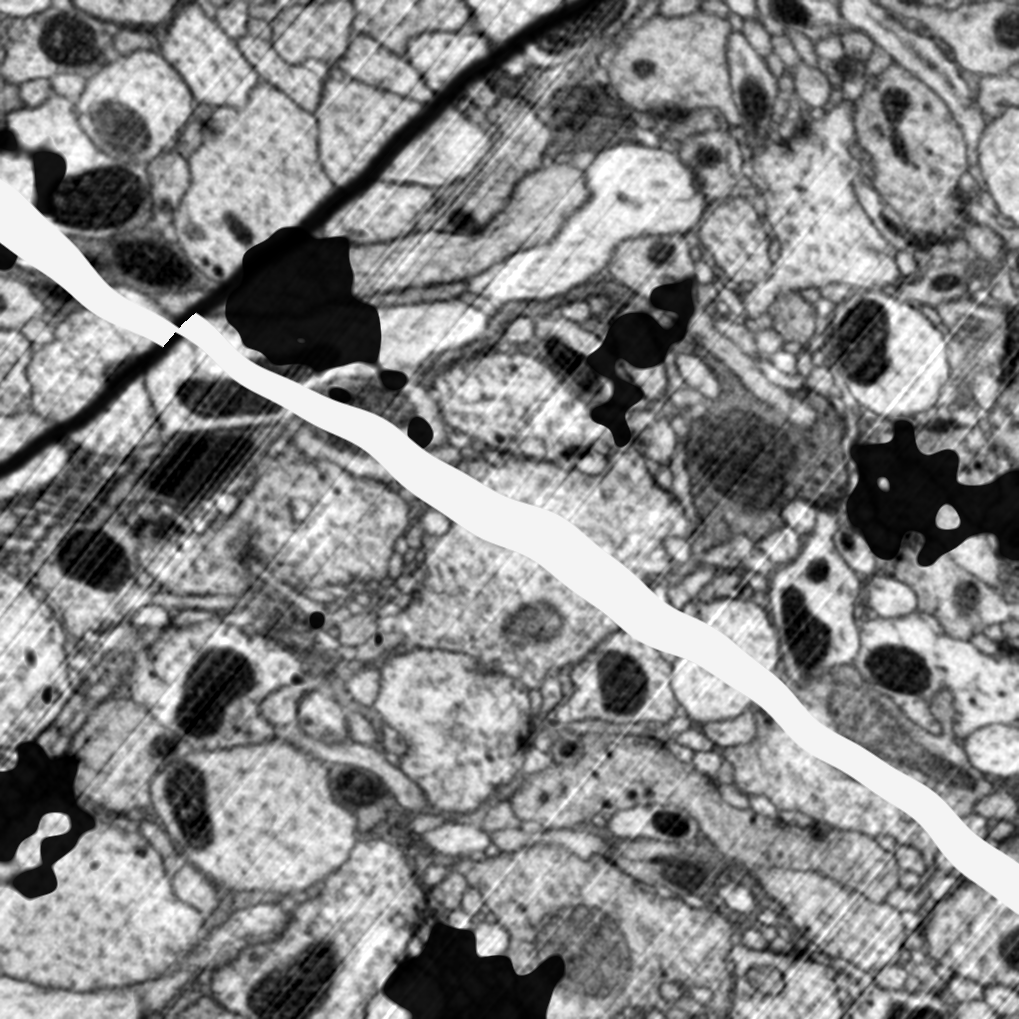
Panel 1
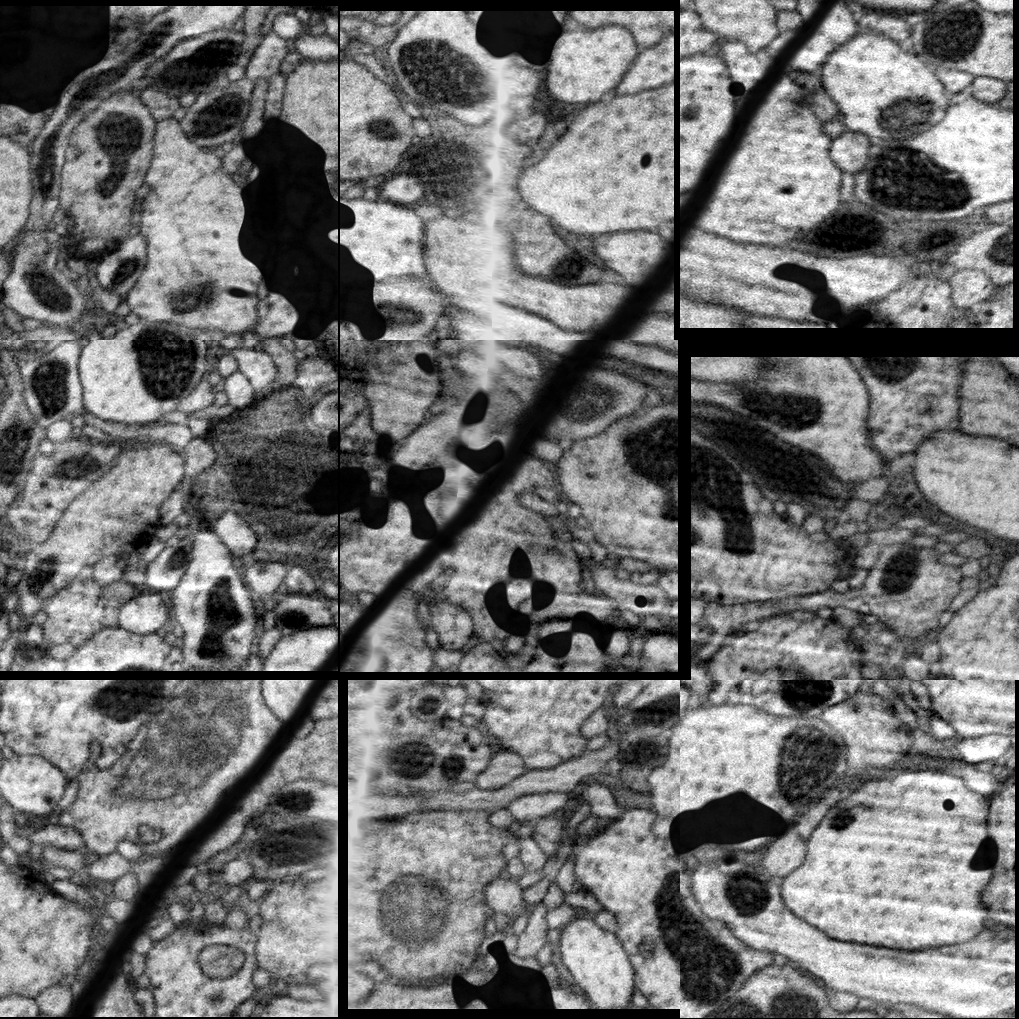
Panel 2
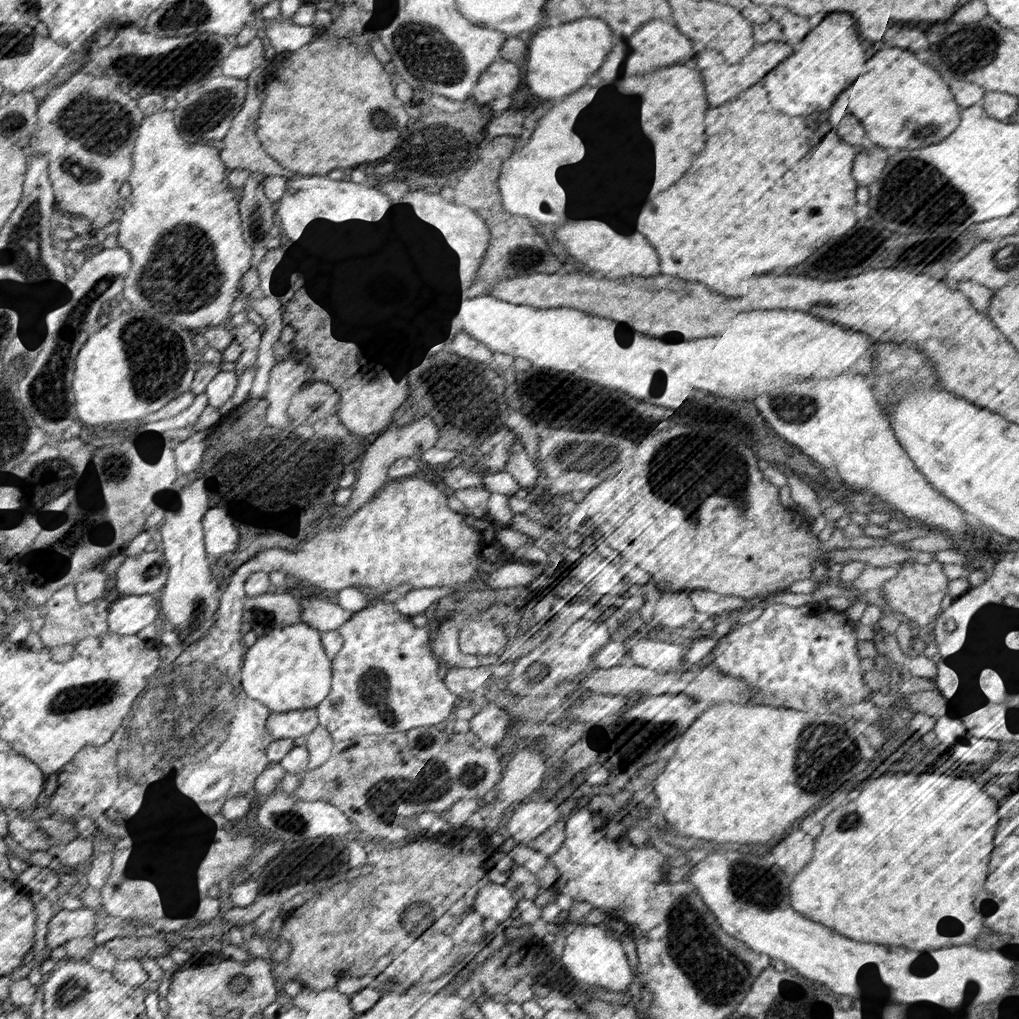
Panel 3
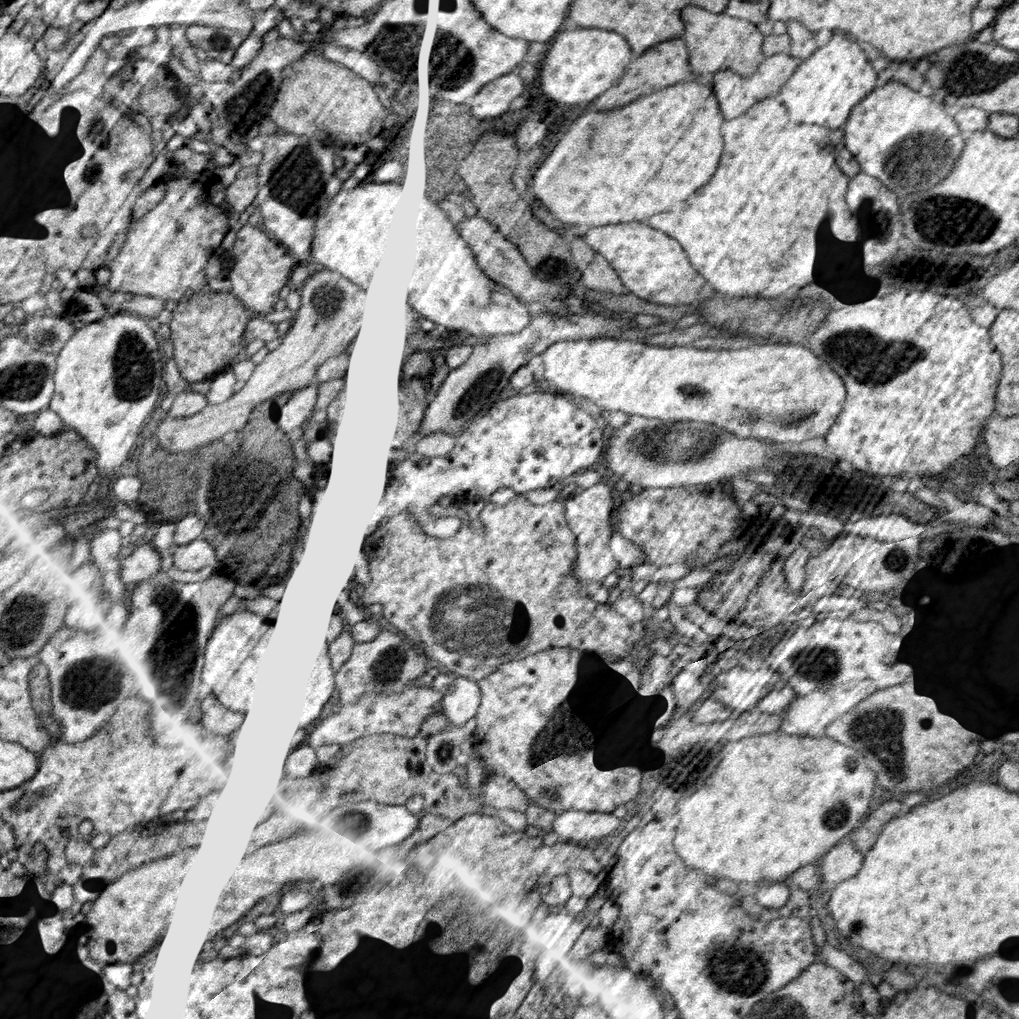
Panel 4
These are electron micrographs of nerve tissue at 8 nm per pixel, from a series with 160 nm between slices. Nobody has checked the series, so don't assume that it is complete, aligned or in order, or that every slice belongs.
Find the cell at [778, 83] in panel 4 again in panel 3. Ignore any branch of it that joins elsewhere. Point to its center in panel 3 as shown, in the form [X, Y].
[723, 81]

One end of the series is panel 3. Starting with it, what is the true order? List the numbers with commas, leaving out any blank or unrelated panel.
3, 2, 1, 4

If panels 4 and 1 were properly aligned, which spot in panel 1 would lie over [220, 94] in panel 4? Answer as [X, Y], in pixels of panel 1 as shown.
[777, 65]

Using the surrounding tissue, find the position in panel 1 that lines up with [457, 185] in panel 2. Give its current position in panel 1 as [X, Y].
[568, 125]

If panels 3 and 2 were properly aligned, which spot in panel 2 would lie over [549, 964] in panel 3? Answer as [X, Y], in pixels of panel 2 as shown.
[539, 947]

